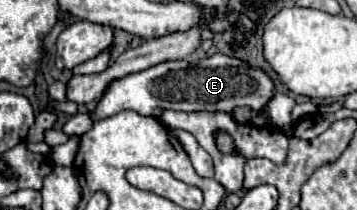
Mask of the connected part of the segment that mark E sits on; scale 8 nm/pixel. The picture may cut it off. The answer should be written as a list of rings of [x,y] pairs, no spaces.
[[[215,53],[209,59],[193,61],[165,61],[155,67],[149,67],[139,73],[125,75],[107,85],[107,91],[97,101],[91,111],[91,119],[107,119],[119,111],[135,111],[147,117],[161,117],[165,109],[175,111],[225,111],[231,113],[239,105],[249,105],[253,109],[263,109],[269,99],[275,95],[271,79],[261,71],[249,67],[241,59],[233,59],[221,53]]]

